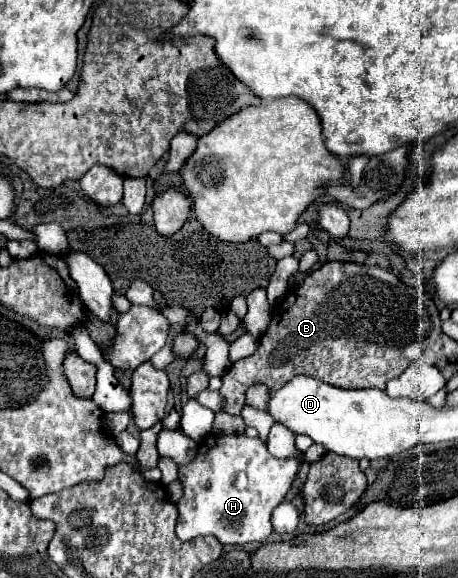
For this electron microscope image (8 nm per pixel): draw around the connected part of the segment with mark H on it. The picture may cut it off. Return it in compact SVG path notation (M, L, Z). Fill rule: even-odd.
M211 434L201 442L197 458L179 470L183 498L177 504L177 538L185 542L197 536L215 536L221 544L265 542L273 532L271 514L287 496L297 468L299 462L293 458L273 458L259 438Z

